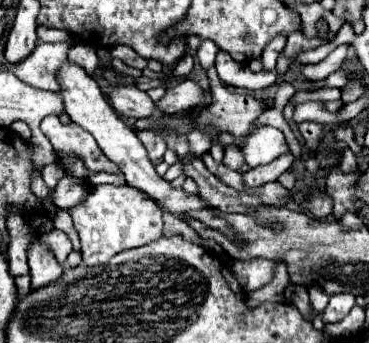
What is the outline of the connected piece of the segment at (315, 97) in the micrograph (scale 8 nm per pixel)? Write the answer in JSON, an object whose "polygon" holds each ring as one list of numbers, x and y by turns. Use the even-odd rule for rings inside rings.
{"polygon":[[325,87,325,89,319,89,319,91,299,91,291,99,291,103,301,103,301,101,335,101,335,99,341,99,341,91]]}

